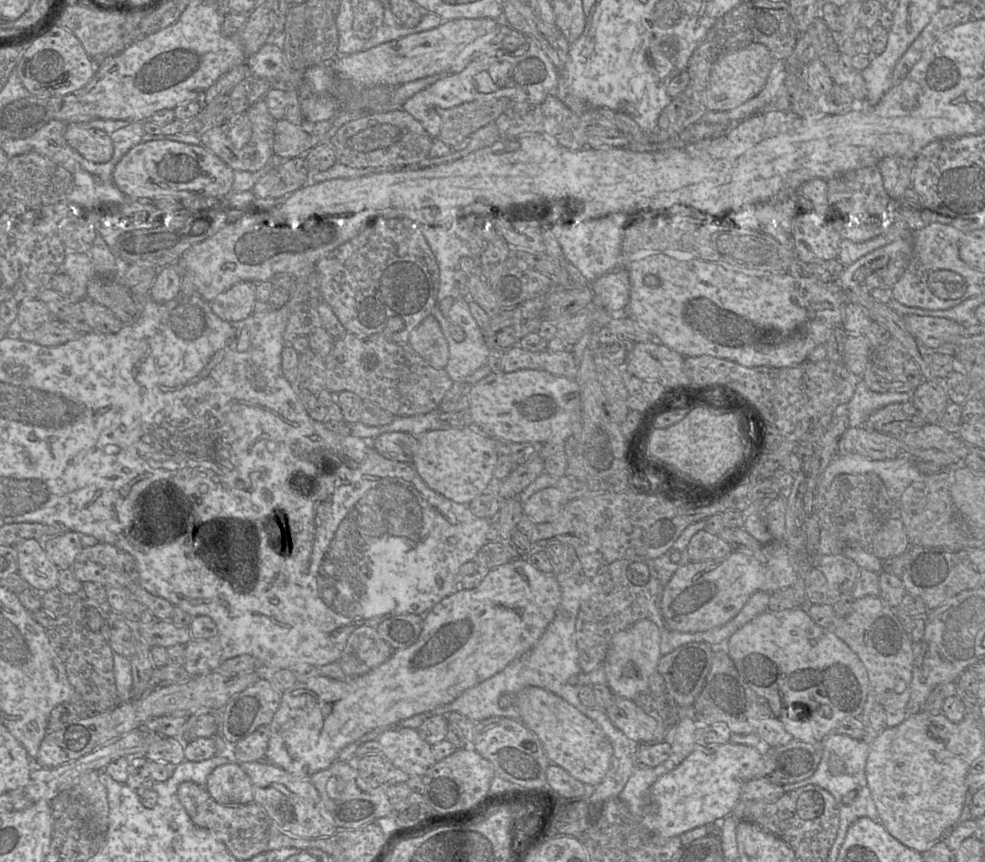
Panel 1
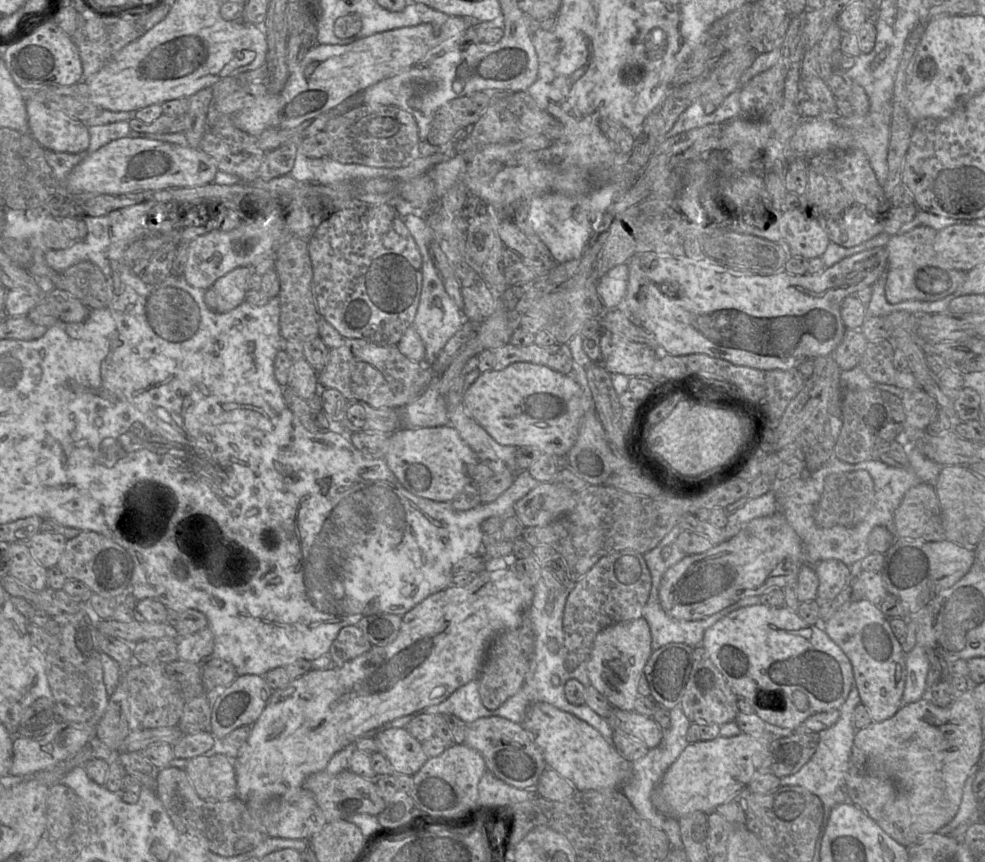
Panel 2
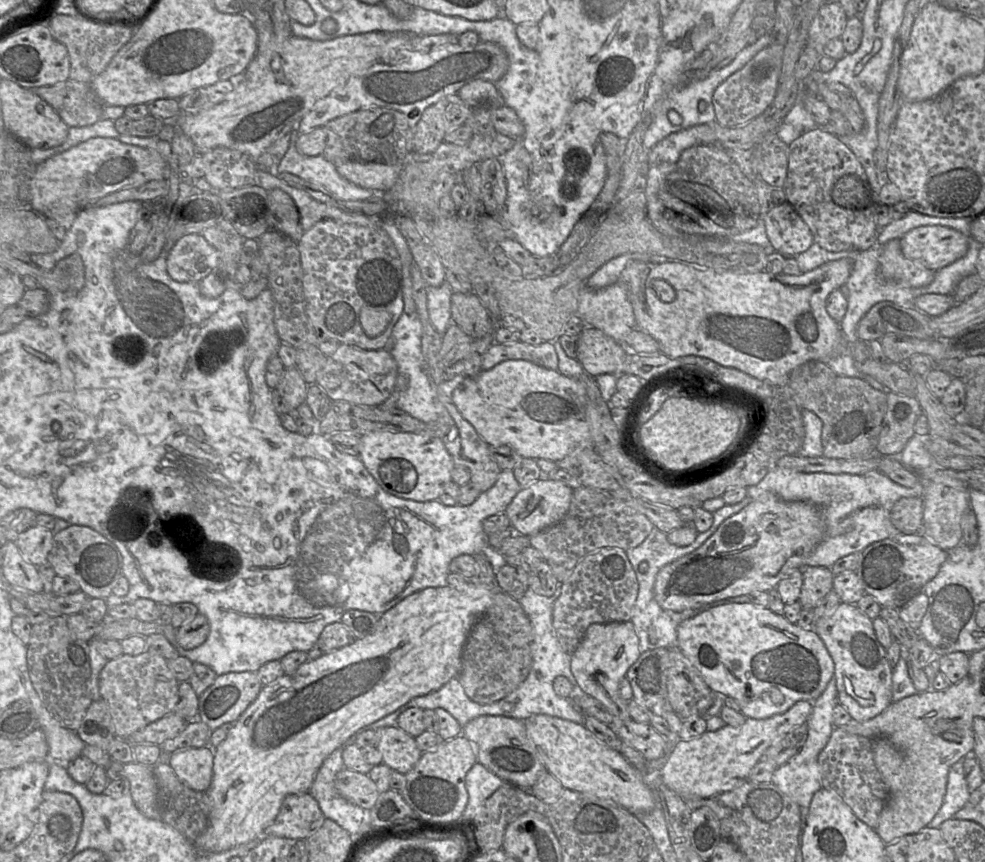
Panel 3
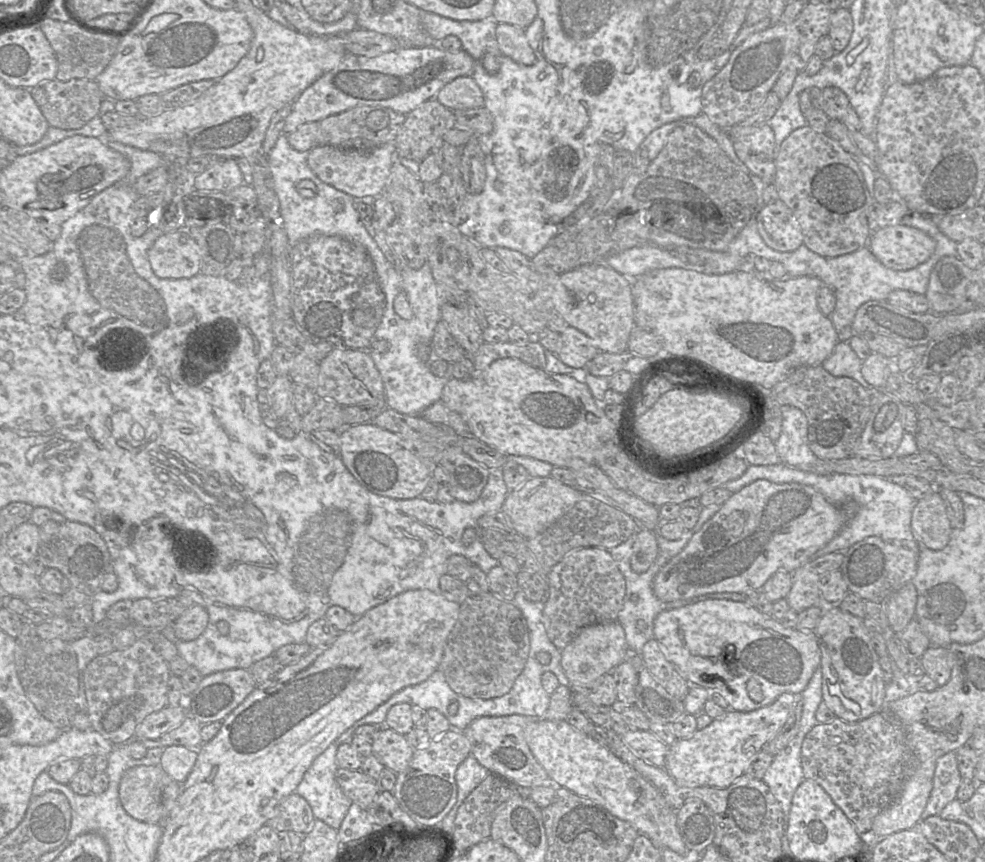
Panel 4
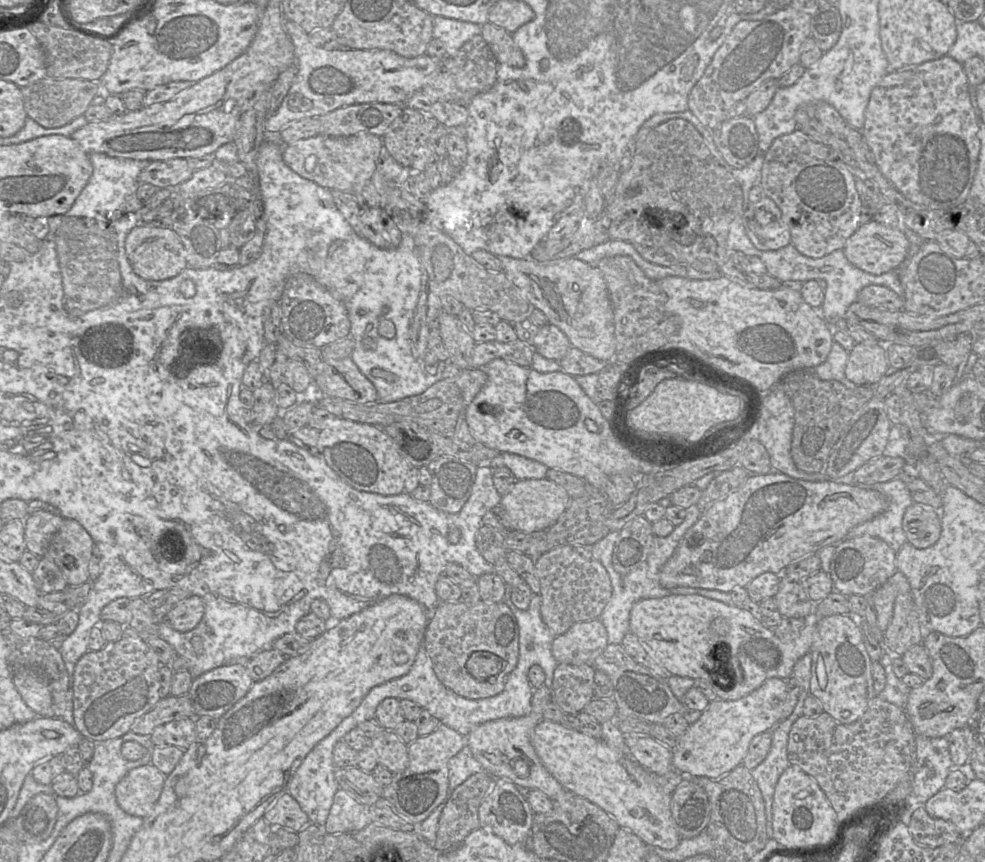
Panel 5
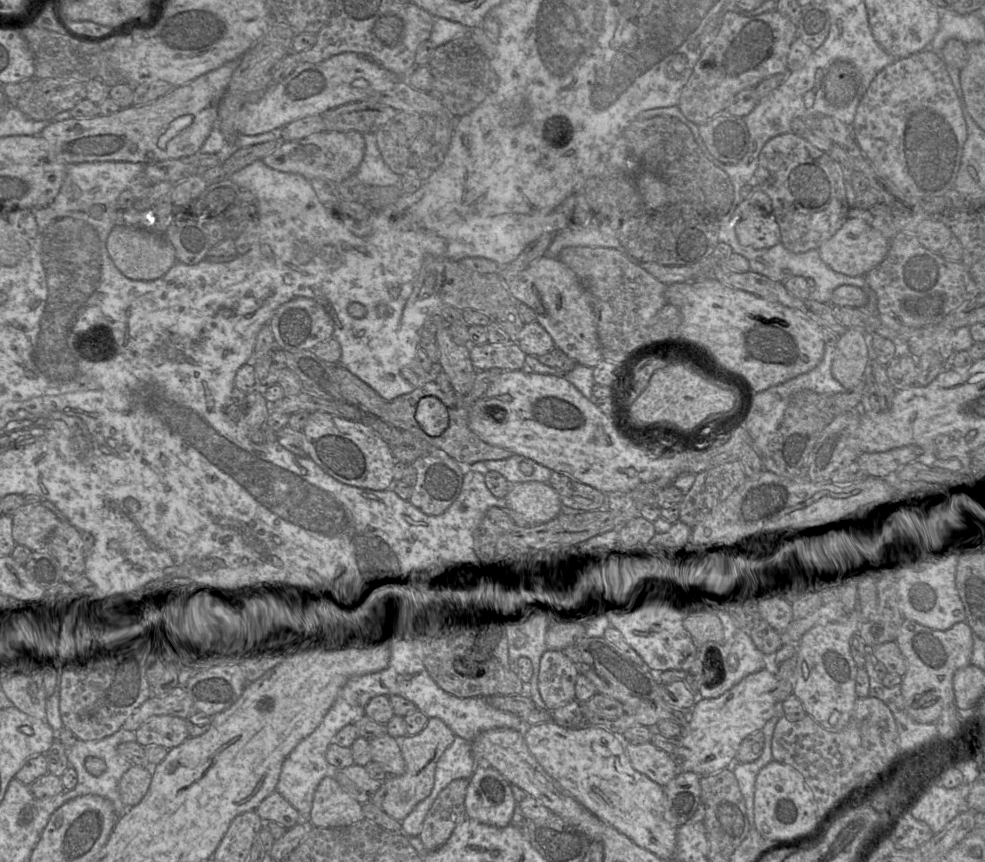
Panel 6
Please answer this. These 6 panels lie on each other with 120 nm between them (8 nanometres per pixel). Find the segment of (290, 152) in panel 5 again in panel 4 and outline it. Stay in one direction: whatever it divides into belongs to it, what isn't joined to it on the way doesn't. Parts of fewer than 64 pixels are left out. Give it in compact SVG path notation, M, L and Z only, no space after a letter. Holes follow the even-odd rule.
M393 142L367 152L319 144L308 152L307 163L322 182L354 198L364 198L381 194L393 166L393 154L397 155Z

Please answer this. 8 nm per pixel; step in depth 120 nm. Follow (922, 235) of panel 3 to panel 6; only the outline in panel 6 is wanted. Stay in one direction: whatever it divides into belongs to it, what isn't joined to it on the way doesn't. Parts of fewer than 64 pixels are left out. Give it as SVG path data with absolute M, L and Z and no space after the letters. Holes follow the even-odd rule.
M847 218L842 227L819 248L822 261L835 272L855 277L865 276L880 264L889 249L890 240L869 226L863 219Z

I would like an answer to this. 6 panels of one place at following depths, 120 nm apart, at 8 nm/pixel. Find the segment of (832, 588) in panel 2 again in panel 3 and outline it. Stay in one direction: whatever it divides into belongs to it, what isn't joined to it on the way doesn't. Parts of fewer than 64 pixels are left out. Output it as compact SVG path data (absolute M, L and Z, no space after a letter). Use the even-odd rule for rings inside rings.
M822 566L802 567L803 583L798 602L803 608L814 608L833 588L834 574Z

